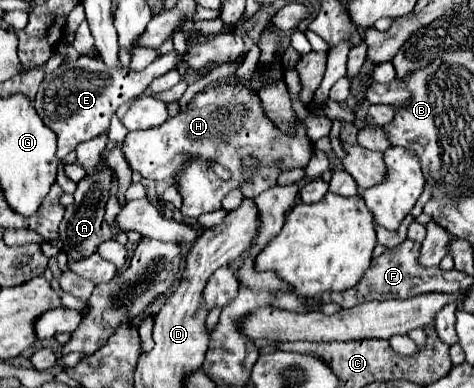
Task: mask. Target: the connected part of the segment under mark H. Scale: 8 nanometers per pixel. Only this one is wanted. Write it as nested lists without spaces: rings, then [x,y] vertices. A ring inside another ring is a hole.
[[[217,83],[209,89],[199,91],[183,111],[179,111],[175,117],[167,119],[163,125],[153,127],[153,129],[143,129],[143,131],[131,131],[123,141],[123,151],[125,157],[131,165],[133,171],[141,173],[141,177],[145,179],[171,179],[173,175],[177,177],[177,187],[179,193],[183,197],[183,205],[181,205],[181,213],[183,217],[191,217],[197,219],[203,213],[221,209],[221,201],[223,197],[233,191],[239,189],[243,179],[243,157],[255,157],[259,153],[259,161],[265,161],[267,165],[279,165],[281,171],[289,171],[289,169],[305,169],[311,153],[313,153],[313,143],[307,135],[307,127],[305,123],[295,117],[295,133],[285,133],[277,127],[277,123],[267,117],[259,95],[249,89],[249,85],[237,85],[237,83]],[[209,161],[221,163],[223,167],[227,167],[231,171],[231,181],[221,181],[217,179],[215,171],[207,165]]]

